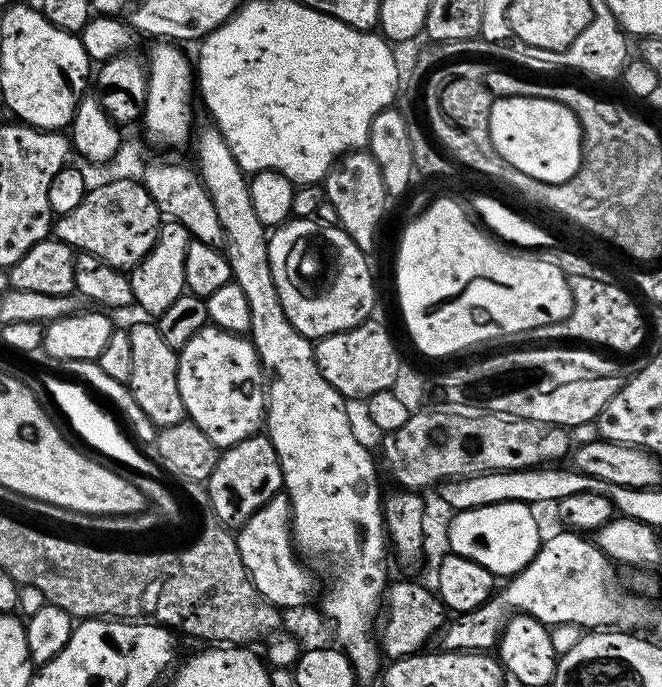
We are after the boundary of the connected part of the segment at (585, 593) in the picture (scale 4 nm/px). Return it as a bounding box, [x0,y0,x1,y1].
[441,530,644,651]

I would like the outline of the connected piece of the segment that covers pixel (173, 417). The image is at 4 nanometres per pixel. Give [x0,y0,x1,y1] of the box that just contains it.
[127,324,186,429]

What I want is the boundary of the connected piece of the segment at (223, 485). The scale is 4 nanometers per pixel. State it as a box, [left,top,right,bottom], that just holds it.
[206,434,284,530]

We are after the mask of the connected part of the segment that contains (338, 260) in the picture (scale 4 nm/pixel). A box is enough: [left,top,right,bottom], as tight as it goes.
[268,218,376,342]

